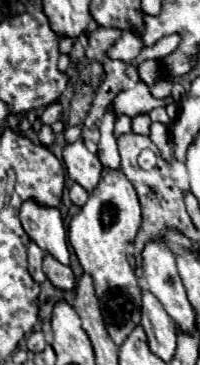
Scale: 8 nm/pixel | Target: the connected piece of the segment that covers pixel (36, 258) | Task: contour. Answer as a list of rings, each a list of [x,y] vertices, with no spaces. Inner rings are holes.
[[[31,242],[29,248],[27,248],[27,254],[29,254],[29,274],[33,276],[35,282],[39,282],[39,284],[45,282],[47,276],[45,276],[43,270],[41,270],[41,260],[43,260],[45,252],[43,252],[35,242]]]

